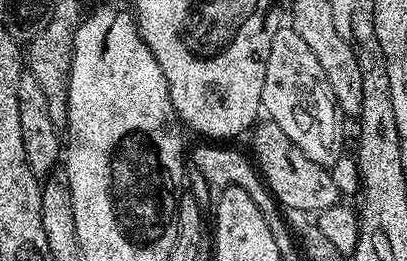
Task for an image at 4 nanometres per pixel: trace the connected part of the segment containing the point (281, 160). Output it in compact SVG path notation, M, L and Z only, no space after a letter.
M263 118L254 125L251 136L251 148L254 163L263 183L284 209L292 208L295 212L312 212L318 214L329 206L340 203L341 197L337 186L333 186L330 171L324 165L313 162L297 145L291 141L289 134L277 126L270 118Z

